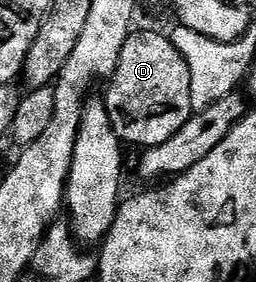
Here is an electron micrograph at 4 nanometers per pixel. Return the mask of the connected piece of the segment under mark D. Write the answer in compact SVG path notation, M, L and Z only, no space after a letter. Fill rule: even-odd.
M154 30L131 33L108 85L110 91L104 94L106 111L116 136L123 143L130 145L131 142L137 148L159 146L172 140L172 136L188 124L192 113L192 80L188 76L188 64L184 64L165 33L157 34Z

